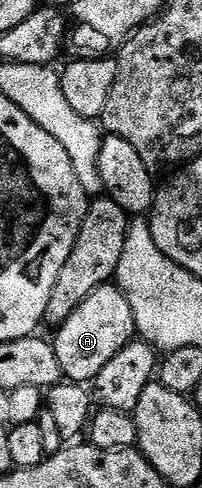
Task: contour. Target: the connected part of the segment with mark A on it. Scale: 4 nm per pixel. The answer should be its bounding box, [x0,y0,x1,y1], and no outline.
[53,285,135,384]

